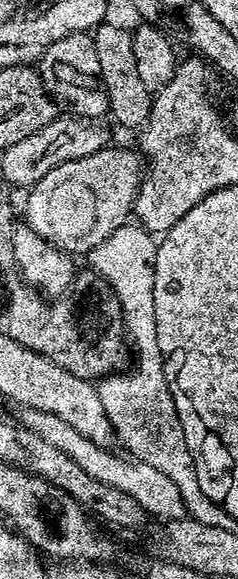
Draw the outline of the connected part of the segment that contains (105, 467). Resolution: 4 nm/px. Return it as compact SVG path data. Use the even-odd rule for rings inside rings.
M23 407L21 408L20 423L37 437L51 444L61 453L66 453L72 461L80 465L80 469L88 473L96 481L102 481L105 485L115 486L123 493L128 493L132 501L140 505L140 509L146 511L147 516L155 520L165 521L167 519L180 519L186 515L186 506L180 497L180 489L172 485L172 480L165 473L160 473L160 469L155 469L153 465L140 463L133 457L127 457L125 454L113 455L110 447L101 447L88 437L80 437L80 433L72 426L68 425L63 419L56 417L53 413L40 412L39 409ZM126 458L126 459L125 459Z

